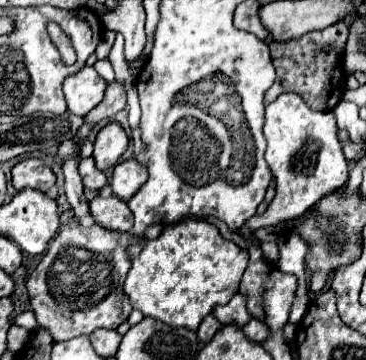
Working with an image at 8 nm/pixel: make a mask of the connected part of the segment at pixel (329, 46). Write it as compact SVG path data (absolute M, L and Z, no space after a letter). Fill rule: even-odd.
M343 19L323 31L313 31L311 35L303 35L299 39L283 43L270 41L268 45L273 65L277 69L277 79L265 93L265 105L275 101L283 91L291 91L303 97L303 101L313 111L333 109L343 99L347 85L345 71L341 65L345 41L347 41L347 23Z

